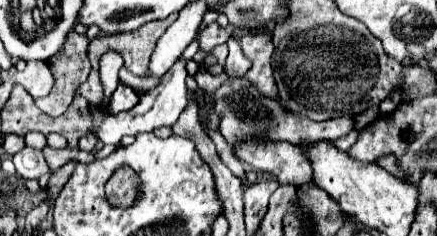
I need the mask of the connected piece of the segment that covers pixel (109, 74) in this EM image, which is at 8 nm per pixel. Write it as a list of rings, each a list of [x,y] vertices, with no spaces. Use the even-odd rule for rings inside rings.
[[[108,50],[102,58],[100,58],[100,80],[102,80],[102,102],[98,102],[98,106],[94,106],[102,116],[104,110],[108,110],[110,106],[110,98],[118,86],[118,70],[122,68],[122,56],[114,50]]]

